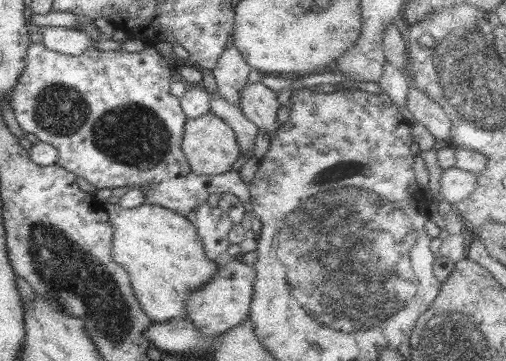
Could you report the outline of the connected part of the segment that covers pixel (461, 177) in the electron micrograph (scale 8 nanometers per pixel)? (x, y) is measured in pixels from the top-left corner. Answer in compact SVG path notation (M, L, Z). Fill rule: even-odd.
M454 166L442 170L440 193L451 206L477 189L477 175Z

